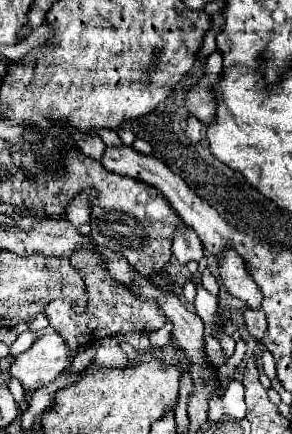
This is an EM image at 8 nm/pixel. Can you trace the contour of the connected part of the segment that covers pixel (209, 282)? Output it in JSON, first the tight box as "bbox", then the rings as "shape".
{"bbox":[202,268,220,296],"shape":[[[206,268],[206,270],[202,272],[202,286],[204,286],[212,296],[218,296],[218,294],[220,294],[220,286],[218,286],[216,278],[210,274],[210,268]]]}

